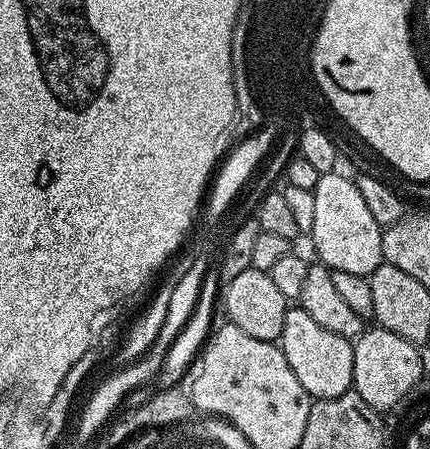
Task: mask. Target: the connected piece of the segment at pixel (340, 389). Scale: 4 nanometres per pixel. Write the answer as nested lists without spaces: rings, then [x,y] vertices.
[[[301,308],[287,309],[280,345],[292,372],[296,372],[296,380],[300,380],[300,384],[304,384],[304,388],[310,393],[311,399],[335,398],[345,394],[347,390],[353,387],[354,348],[351,339],[336,336],[336,332],[328,332],[328,328],[320,328],[320,324],[316,324],[316,320],[312,320],[312,316],[308,316],[308,312],[304,312]]]

